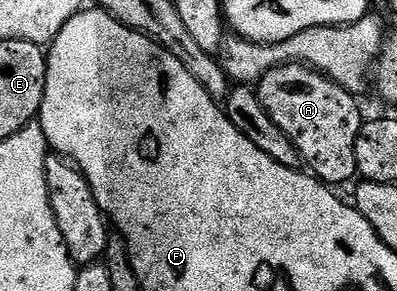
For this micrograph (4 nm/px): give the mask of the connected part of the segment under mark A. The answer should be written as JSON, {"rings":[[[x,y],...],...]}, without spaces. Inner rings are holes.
{"rings":[[[289,62],[265,72],[257,84],[257,94],[272,121],[293,141],[305,167],[307,163],[306,170],[320,183],[336,185],[356,178],[355,146],[365,122],[356,96],[312,67]]]}

